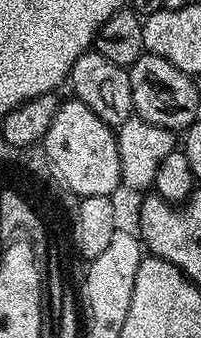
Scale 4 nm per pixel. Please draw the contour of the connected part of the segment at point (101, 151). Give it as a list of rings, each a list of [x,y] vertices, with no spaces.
[[[74,99],[64,100],[59,106],[49,131],[41,142],[52,170],[67,184],[66,188],[77,198],[101,195],[111,197],[115,188],[121,185],[121,159],[117,155],[115,129],[106,125],[85,103]]]

